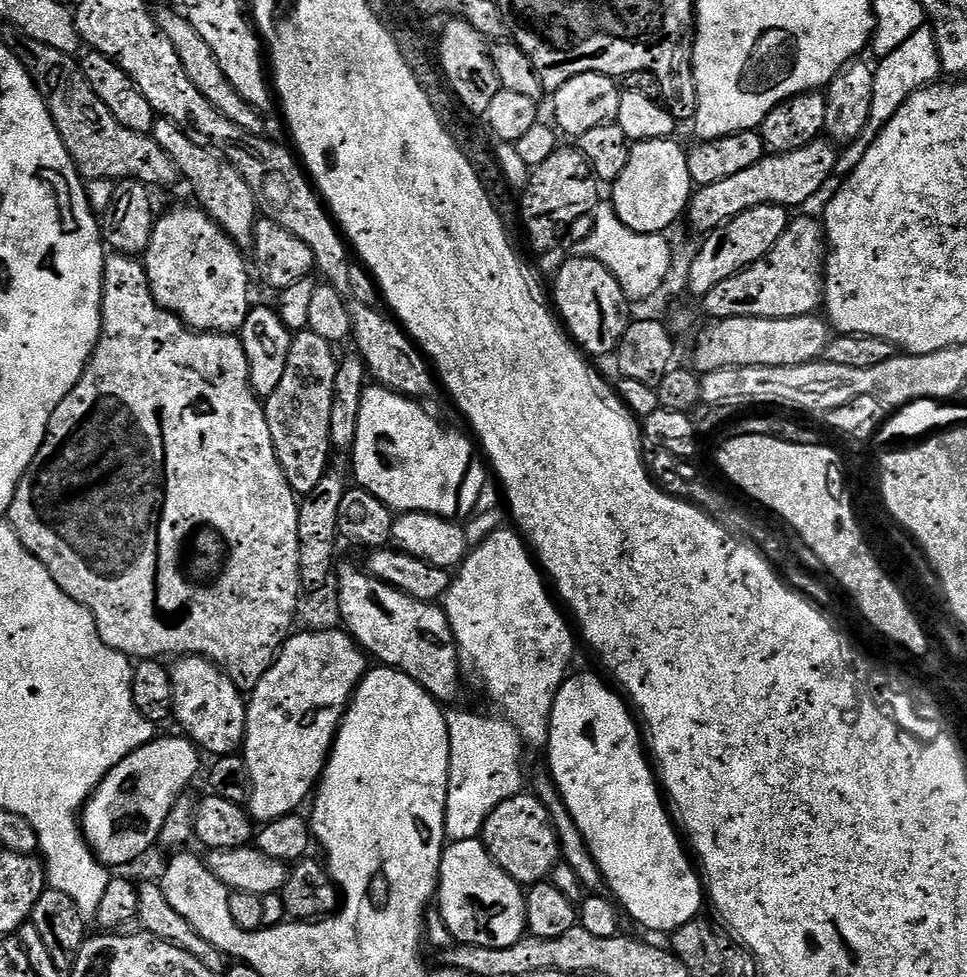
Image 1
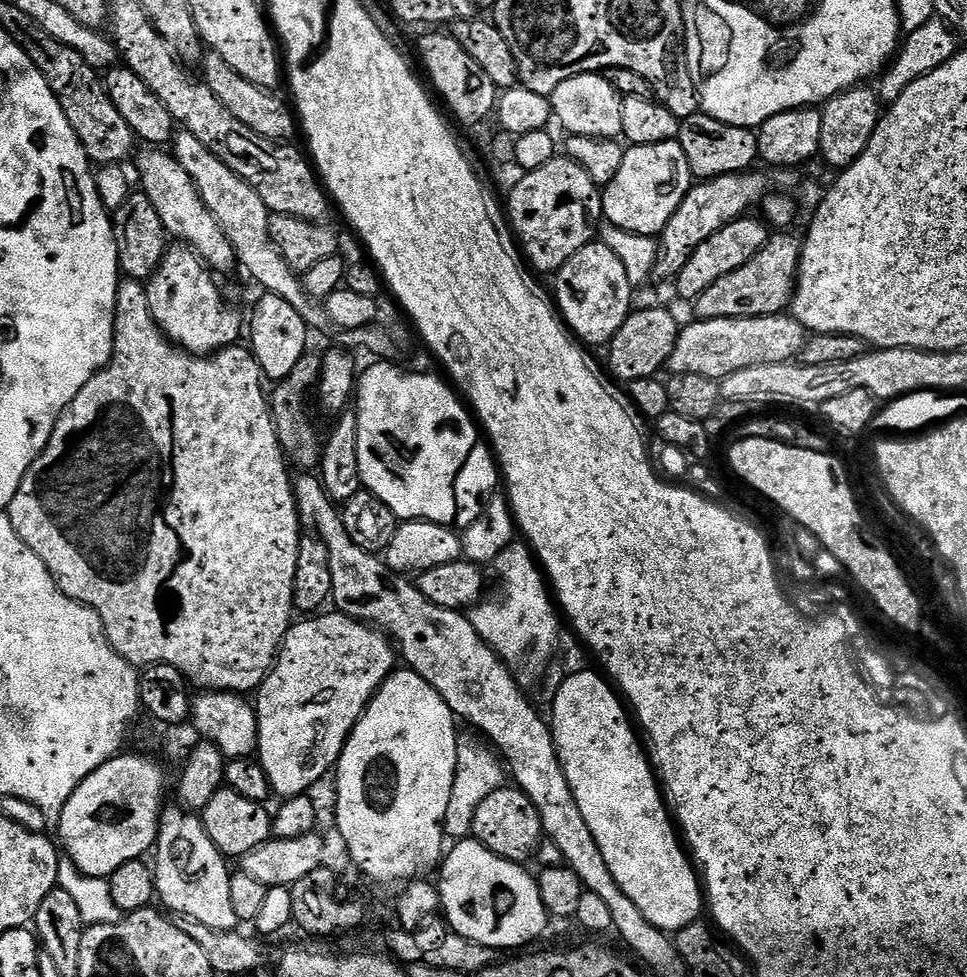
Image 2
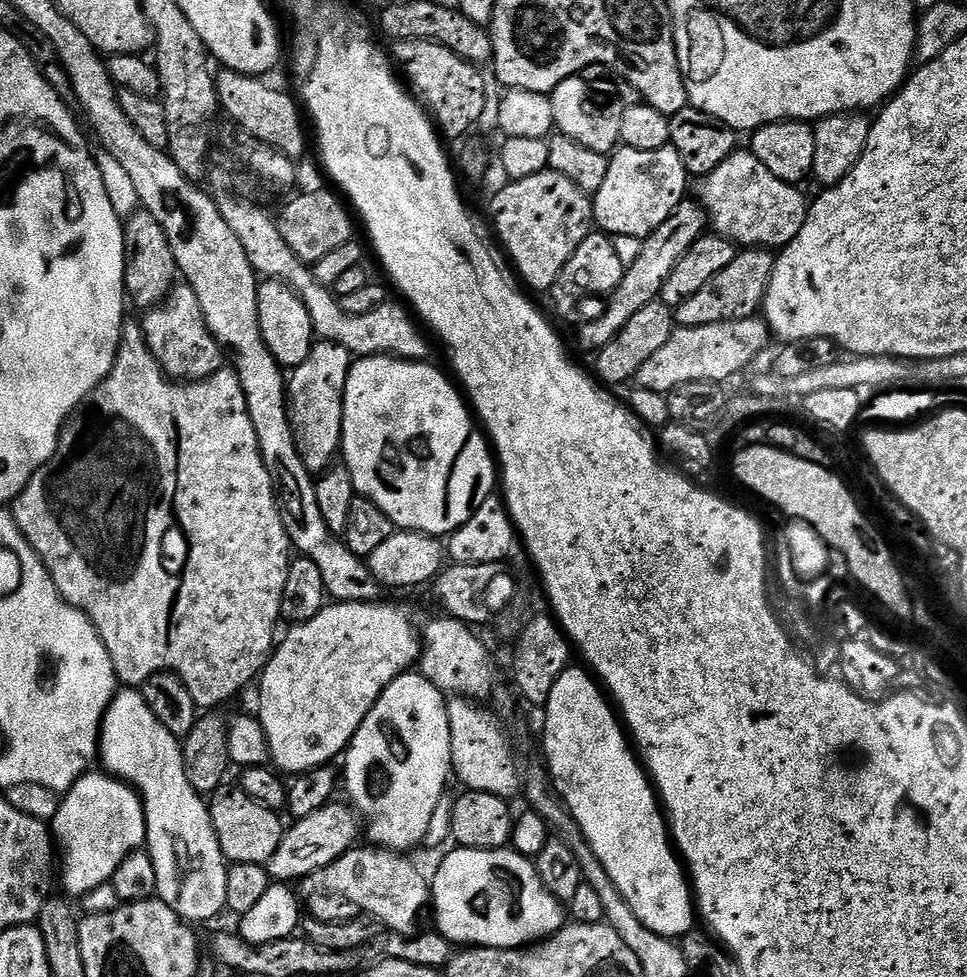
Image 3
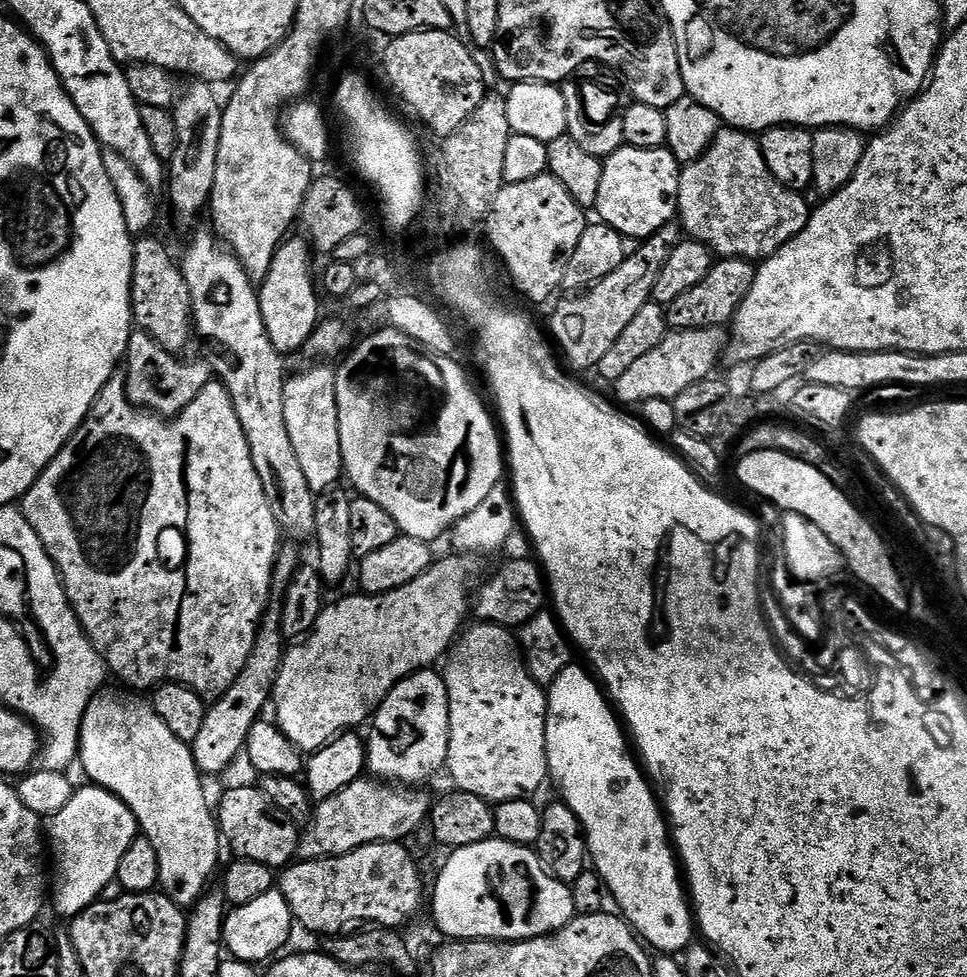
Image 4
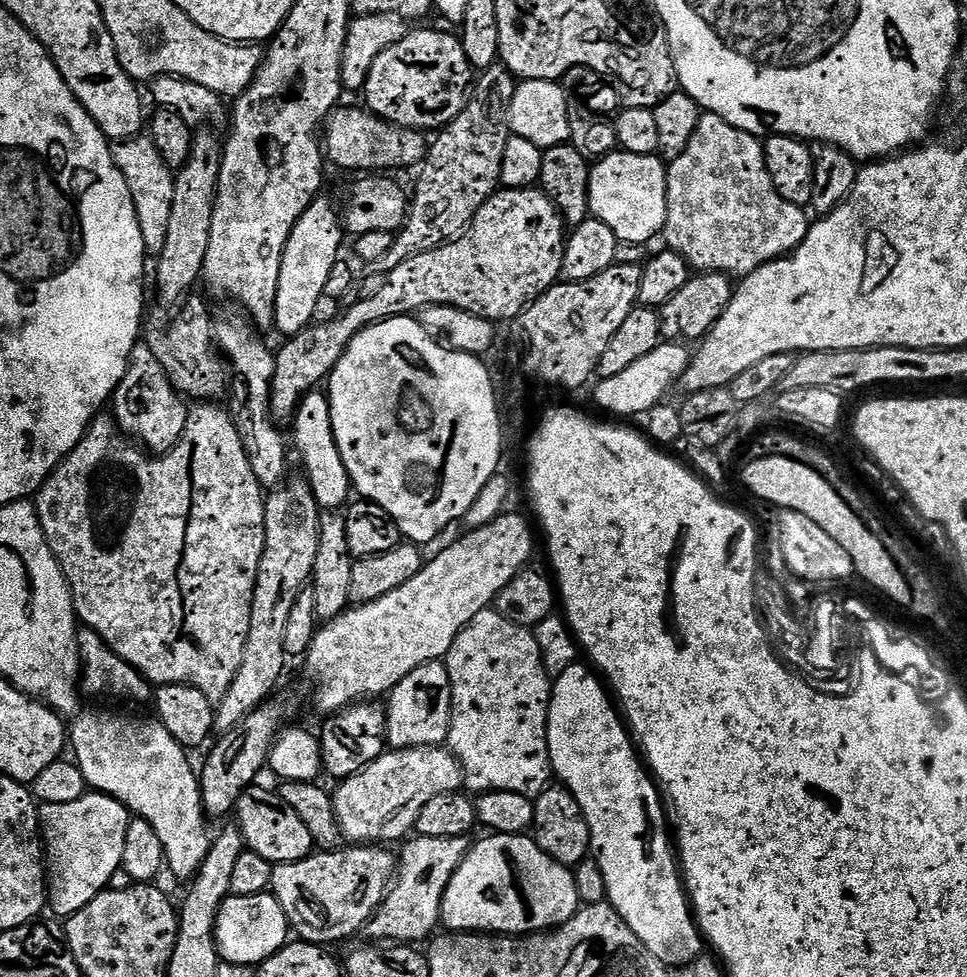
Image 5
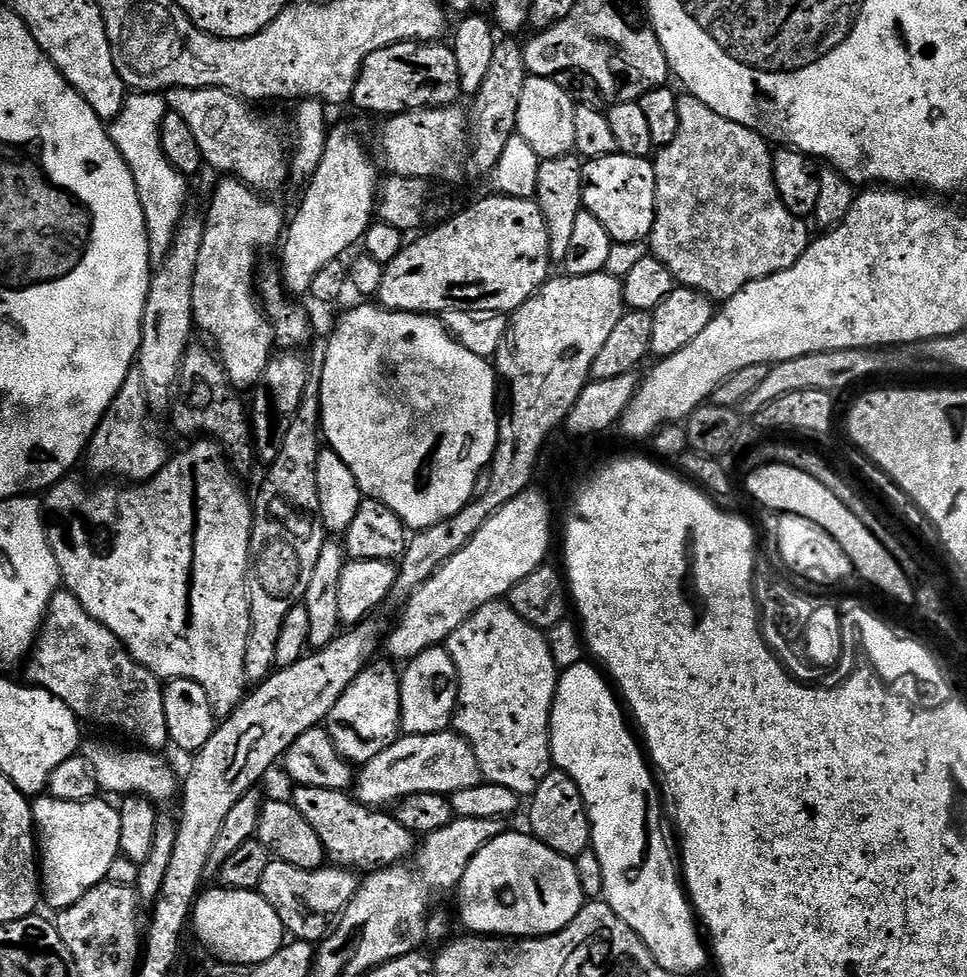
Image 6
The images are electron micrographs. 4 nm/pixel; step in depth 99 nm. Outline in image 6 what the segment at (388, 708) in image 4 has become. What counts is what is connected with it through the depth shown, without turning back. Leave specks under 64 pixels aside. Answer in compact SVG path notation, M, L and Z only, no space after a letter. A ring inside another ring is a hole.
M447 647L427 648L413 660L407 661L400 678L401 729L409 736L443 732L453 723L456 714L456 699L460 689L458 670Z

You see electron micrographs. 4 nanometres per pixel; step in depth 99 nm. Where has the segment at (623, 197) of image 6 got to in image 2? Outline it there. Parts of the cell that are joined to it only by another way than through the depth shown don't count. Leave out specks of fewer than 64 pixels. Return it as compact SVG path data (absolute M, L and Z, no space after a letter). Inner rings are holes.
M676 140L631 145L624 153L618 174L614 174L614 178L603 185L603 219L608 219L611 227L633 232L635 236L659 237L693 183L694 177L686 162L686 154Z

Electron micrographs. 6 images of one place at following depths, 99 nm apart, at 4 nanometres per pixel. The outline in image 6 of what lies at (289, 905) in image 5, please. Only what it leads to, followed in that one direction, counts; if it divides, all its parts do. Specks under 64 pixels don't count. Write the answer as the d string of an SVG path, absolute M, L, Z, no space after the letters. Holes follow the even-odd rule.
M269 859L258 889L261 896L274 906L274 914L282 918L282 926L289 937L309 942L323 941L330 929L360 888L355 871L343 866L325 866L314 870L302 870L286 862Z

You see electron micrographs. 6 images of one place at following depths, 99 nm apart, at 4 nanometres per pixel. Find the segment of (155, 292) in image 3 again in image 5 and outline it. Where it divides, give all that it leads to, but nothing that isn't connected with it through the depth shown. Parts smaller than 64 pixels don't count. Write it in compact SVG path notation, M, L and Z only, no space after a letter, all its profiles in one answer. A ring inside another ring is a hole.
M189 295L183 301L176 320L149 319L142 336L181 396L192 402L220 402L230 392L230 368L217 345L216 324L208 313L208 304L196 295Z

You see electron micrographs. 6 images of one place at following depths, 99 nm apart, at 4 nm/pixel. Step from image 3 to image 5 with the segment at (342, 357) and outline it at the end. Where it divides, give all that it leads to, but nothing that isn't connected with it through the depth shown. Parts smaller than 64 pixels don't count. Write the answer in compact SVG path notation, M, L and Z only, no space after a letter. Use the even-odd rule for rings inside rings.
M313 390L304 396L296 411L292 430L306 470L304 474L315 495L316 503L325 511L341 509L349 501L349 494L352 494L351 480L334 438L329 400L323 391Z

